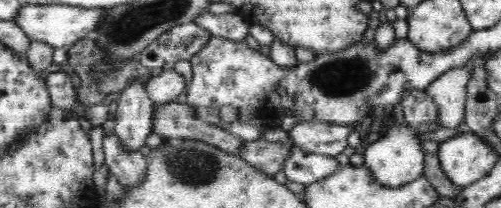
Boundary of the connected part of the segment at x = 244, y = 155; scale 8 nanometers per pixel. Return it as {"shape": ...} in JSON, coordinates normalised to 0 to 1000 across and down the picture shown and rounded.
{"shape":[[[523,663],[489,683],[473,745],[511,817],[543,846],[565,817],[569,760],[575,760],[581,712],[577,688],[539,683]]]}

